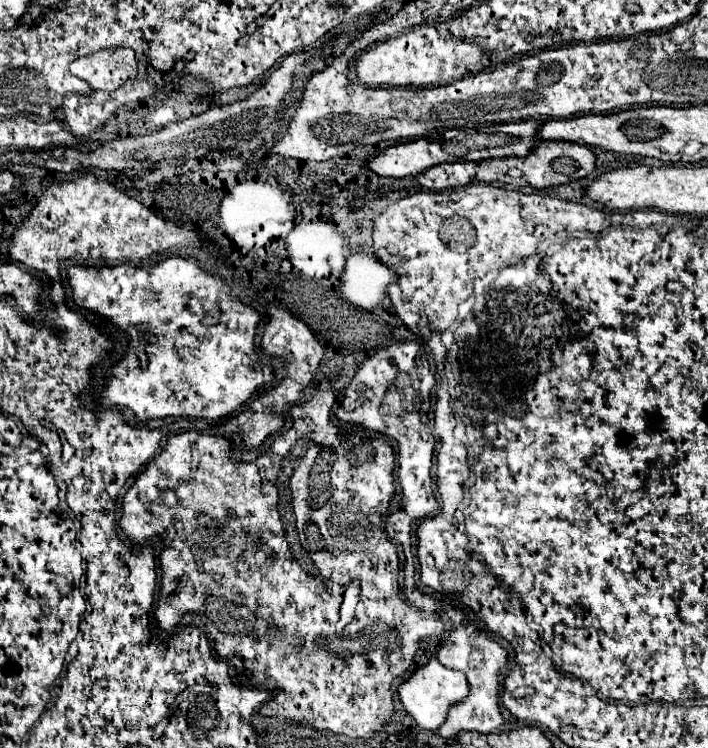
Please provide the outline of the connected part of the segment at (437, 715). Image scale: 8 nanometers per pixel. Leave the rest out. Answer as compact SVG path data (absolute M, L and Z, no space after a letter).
M431 659L425 667L419 667L399 687L399 697L401 697L401 703L405 705L405 711L409 715L413 715L413 719L419 727L429 729L429 731L437 731L445 723L449 709L453 705L461 703L467 695L469 695L469 683L467 683L465 673L455 671L455 669L447 669L441 663L437 663L437 659Z

